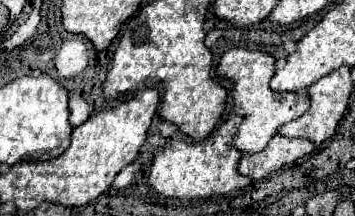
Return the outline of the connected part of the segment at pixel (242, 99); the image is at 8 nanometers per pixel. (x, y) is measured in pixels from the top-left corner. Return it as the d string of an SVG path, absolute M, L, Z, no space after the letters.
M232 47L220 59L216 73L220 77L228 77L234 81L234 103L244 115L244 123L240 125L240 131L236 133L234 139L234 145L244 153L262 151L282 125L298 119L310 107L310 97L306 93L292 93L292 91L278 93L270 87L270 79L276 73L274 67L276 67L274 55L256 49Z

